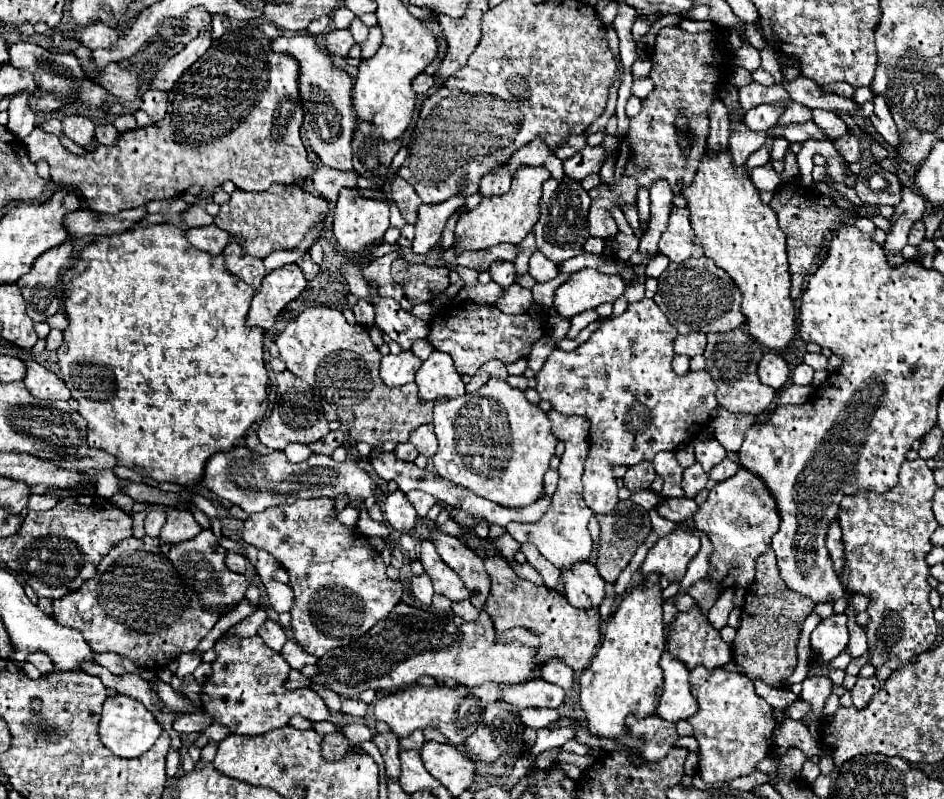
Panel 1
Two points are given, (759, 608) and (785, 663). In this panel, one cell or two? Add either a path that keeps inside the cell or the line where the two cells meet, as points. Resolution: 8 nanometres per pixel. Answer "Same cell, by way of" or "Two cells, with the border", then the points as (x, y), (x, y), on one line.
Same cell, by way of (790, 648)

